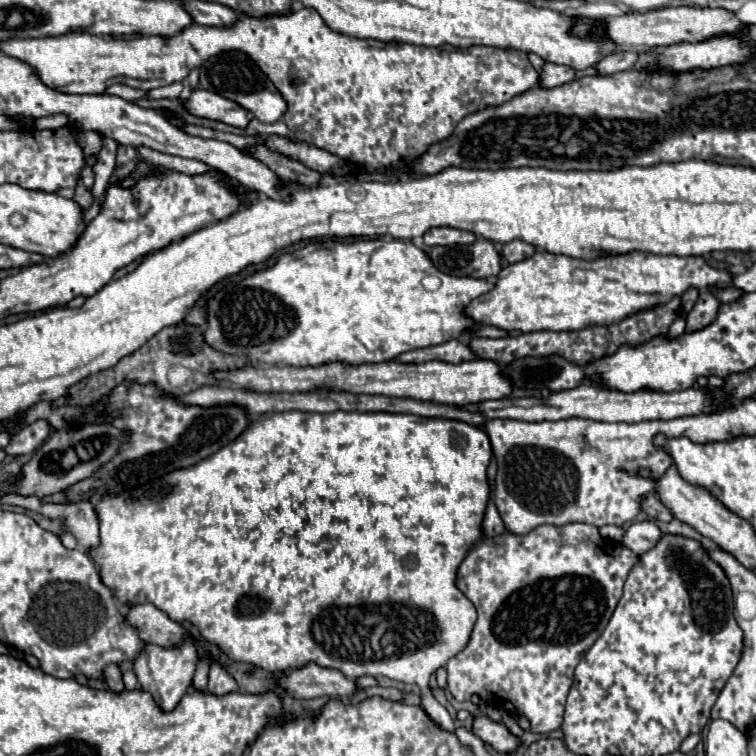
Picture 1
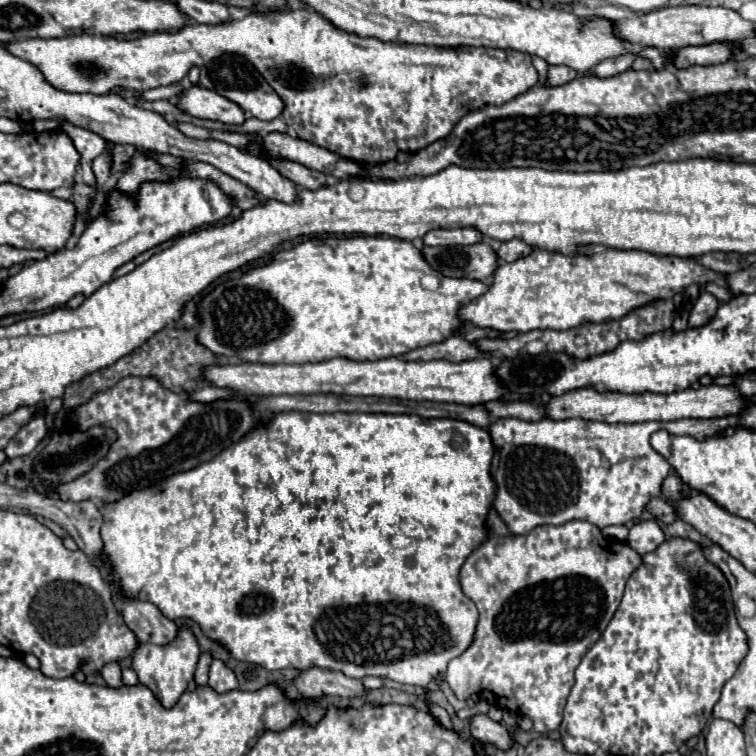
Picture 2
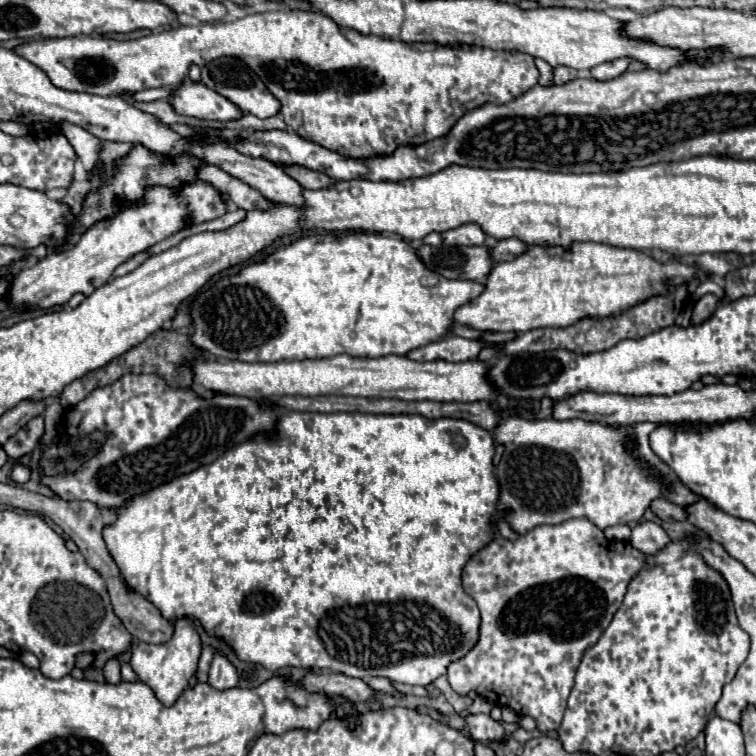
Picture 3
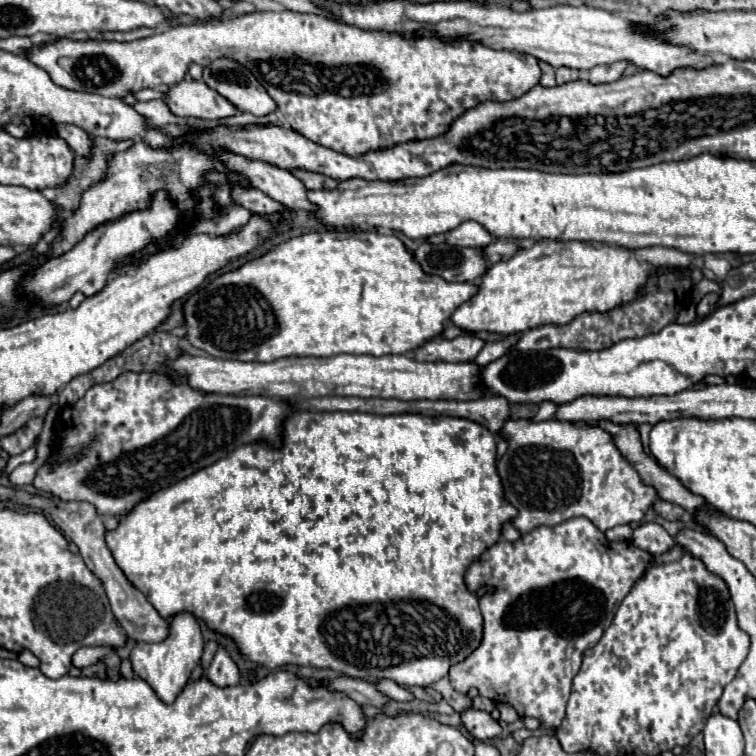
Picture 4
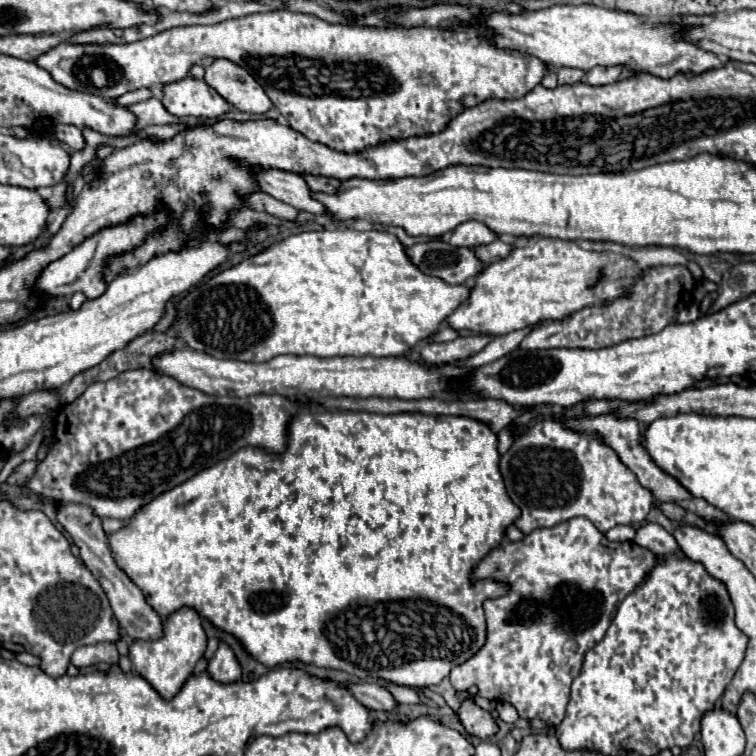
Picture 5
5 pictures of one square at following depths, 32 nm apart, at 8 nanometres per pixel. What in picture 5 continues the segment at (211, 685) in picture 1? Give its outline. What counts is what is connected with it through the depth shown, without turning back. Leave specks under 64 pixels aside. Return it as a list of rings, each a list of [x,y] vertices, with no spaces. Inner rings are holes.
[[[220,642],[220,648],[208,664],[208,674],[218,682],[236,682],[242,676],[242,666],[226,642]]]

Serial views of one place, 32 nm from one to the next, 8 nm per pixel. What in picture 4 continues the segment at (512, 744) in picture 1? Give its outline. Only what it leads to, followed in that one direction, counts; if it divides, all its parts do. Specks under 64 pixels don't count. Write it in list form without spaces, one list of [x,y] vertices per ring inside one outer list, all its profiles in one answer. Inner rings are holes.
[[[468,706],[460,712],[460,716],[464,722],[464,728],[478,740],[488,740],[488,738],[494,738],[502,732],[500,724],[488,712],[482,712],[482,710]]]

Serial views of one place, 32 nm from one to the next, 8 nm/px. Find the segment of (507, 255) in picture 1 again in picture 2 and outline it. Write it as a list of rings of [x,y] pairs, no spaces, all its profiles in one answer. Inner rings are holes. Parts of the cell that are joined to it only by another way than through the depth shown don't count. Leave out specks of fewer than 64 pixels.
[[[508,240],[500,244],[500,248],[496,250],[496,256],[498,256],[498,262],[514,262],[516,258],[530,254],[530,250],[532,246],[524,244],[522,240]]]

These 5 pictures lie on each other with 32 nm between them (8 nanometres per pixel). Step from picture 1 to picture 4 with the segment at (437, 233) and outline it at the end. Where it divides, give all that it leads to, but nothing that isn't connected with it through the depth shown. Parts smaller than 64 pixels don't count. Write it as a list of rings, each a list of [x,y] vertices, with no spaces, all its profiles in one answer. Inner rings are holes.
[[[472,220],[468,224],[460,224],[460,228],[428,238],[428,242],[446,242],[450,246],[470,246],[470,248],[488,246],[492,240],[494,236],[488,236],[488,232],[484,232],[480,224],[472,224]]]

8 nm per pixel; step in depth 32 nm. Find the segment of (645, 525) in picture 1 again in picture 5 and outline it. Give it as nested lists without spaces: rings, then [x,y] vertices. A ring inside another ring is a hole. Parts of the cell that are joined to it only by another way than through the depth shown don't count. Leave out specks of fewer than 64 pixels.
[[[646,524],[640,526],[636,532],[634,542],[638,546],[644,546],[656,554],[670,556],[672,552],[678,552],[678,544],[670,532],[666,532],[660,524]]]

